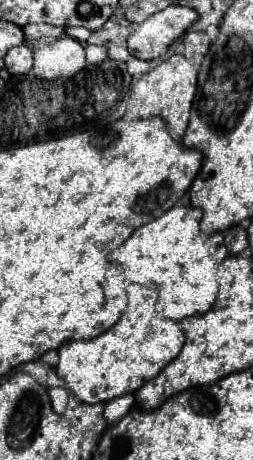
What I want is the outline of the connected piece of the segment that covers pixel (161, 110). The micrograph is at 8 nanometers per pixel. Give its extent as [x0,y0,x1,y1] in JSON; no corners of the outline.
[128,54,196,138]

